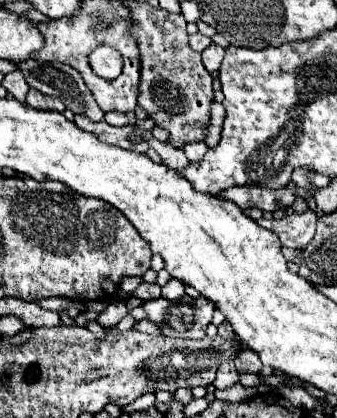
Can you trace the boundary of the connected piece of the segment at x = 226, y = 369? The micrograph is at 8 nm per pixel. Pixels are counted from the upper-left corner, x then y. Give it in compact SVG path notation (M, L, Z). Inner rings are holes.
M233 360L223 362L223 364L219 366L219 370L217 370L217 378L215 378L213 386L215 386L217 390L223 390L223 388L229 388L229 386L235 386L237 382L239 382L239 372L237 372Z

